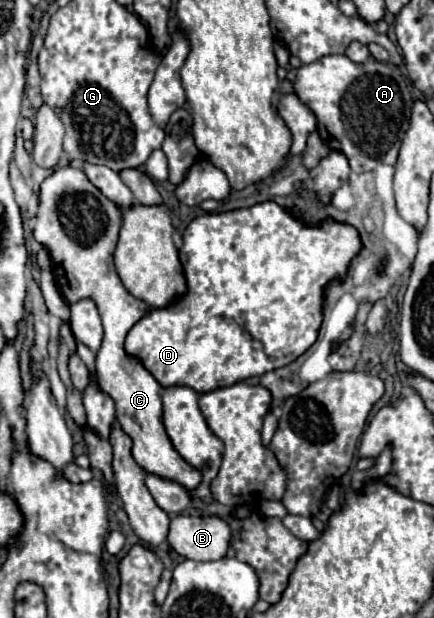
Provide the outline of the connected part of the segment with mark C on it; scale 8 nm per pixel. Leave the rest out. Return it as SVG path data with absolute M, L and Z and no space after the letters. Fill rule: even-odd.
M64 166L58 168L56 172L52 172L42 184L40 184L40 196L38 196L38 212L34 216L34 238L48 250L50 258L52 258L52 272L56 276L56 284L62 292L62 296L72 304L80 298L92 298L98 304L98 312L104 324L104 340L100 350L96 352L96 374L98 374L98 384L100 388L112 396L112 400L116 402L116 420L122 426L122 430L132 438L134 446L132 446L132 456L136 460L136 464L154 476L160 476L164 480L172 480L182 484L188 492L198 488L198 482L202 482L202 474L192 468L190 464L186 464L182 460L182 456L174 450L164 424L162 424L162 398L160 398L160 390L162 386L154 380L154 376L132 356L128 356L124 352L124 338L128 334L128 330L146 314L148 304L134 298L122 284L122 280L118 278L116 270L114 270L114 248L118 242L118 230L122 224L122 212L120 208L110 202L96 186L92 186L86 178L86 174L78 168L72 166Z

